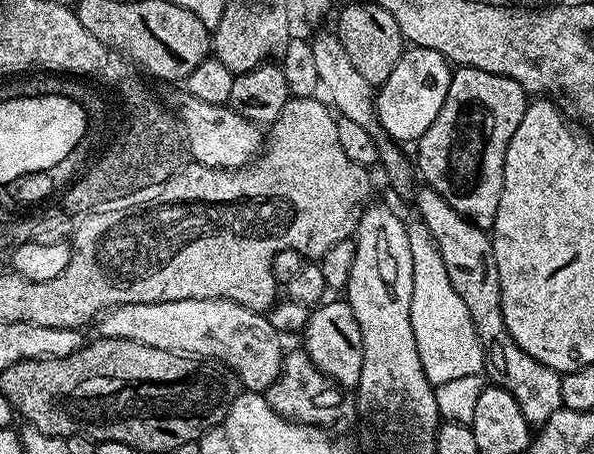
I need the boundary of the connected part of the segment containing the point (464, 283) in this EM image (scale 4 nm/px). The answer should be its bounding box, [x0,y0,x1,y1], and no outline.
[417,186,563,423]

